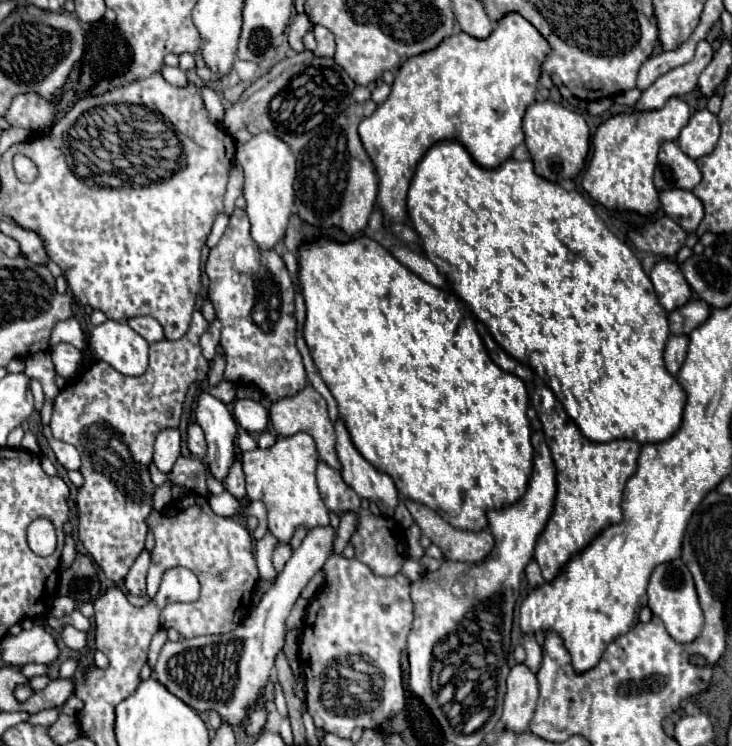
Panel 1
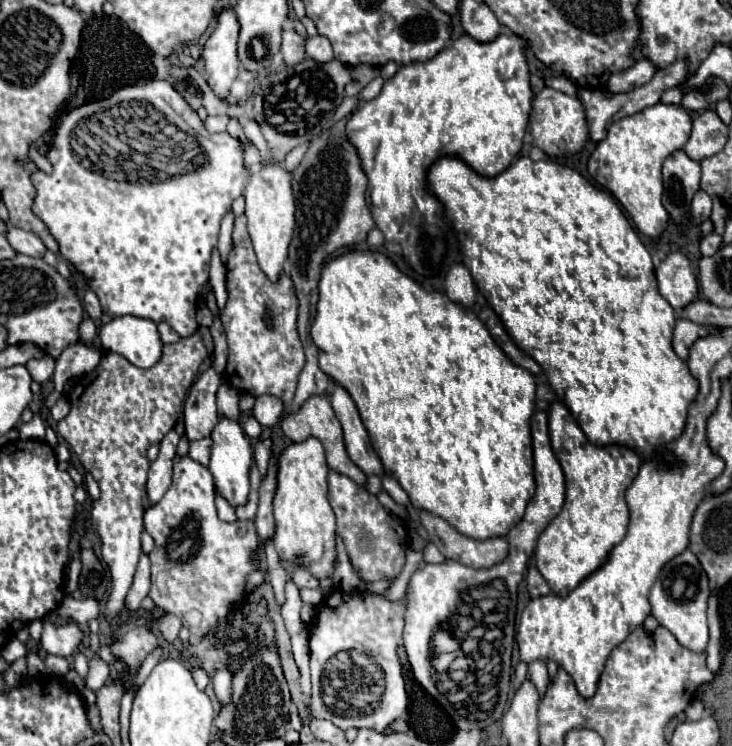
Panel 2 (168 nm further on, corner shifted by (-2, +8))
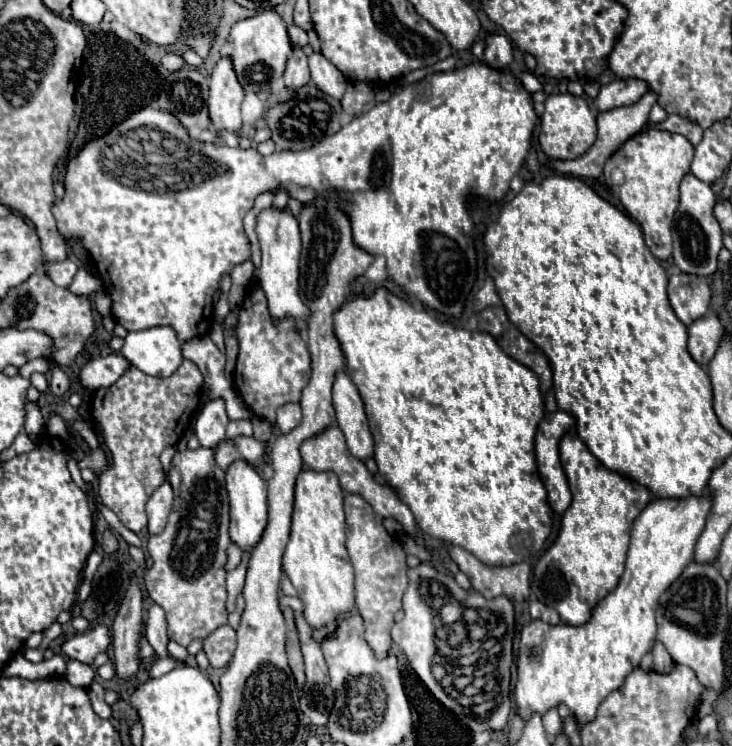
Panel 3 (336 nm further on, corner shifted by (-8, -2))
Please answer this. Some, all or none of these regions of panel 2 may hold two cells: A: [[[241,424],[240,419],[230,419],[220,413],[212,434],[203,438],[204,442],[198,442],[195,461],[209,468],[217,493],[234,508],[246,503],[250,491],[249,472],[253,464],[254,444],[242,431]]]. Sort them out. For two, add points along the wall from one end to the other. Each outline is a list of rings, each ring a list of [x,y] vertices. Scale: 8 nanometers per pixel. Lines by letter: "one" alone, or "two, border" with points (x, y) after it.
A: two, border (209, 437), (211, 444), (207, 466)

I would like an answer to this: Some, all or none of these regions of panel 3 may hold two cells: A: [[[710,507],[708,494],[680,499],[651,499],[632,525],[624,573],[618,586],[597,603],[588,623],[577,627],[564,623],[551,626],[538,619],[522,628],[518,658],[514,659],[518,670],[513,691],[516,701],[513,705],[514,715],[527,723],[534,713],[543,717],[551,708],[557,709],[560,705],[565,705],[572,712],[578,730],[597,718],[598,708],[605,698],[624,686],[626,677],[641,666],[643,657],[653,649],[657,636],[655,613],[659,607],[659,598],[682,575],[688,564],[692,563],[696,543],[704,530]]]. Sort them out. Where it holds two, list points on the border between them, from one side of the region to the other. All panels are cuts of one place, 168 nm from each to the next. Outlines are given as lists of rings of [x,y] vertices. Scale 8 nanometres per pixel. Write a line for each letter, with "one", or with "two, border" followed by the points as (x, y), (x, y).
A: one

